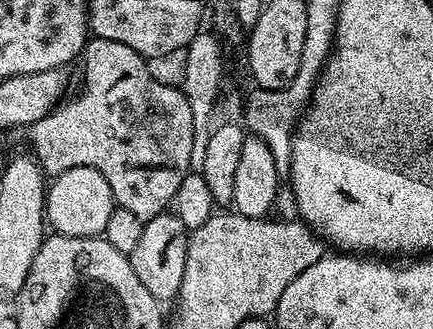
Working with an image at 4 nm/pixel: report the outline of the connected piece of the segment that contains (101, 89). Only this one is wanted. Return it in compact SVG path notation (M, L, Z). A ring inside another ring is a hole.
M92 37L84 47L82 62L84 61L84 86L80 89L80 94L76 98L65 100L56 106L56 109L46 115L46 119L38 119L38 123L27 126L28 141L32 144L31 152L40 163L41 169L45 174L55 175L65 173L74 167L90 167L96 169L110 183L112 200L117 206L126 211L134 211L138 219L144 222L152 217L157 217L165 212L175 202L178 187L182 187L182 179L192 169L192 148L194 147L194 115L190 111L190 103L186 99L183 88L167 85L164 81L159 81L154 74L148 70L149 62L134 47L126 47L126 43L114 43L114 39L102 39L101 37Z

